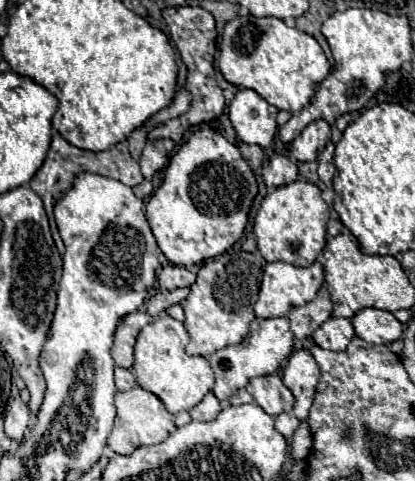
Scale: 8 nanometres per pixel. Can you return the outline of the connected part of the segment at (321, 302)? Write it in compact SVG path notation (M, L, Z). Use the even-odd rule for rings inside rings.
M322 286L314 300L310 300L304 306L294 306L288 312L288 320L292 326L292 332L298 340L306 340L312 336L312 332L324 324L332 316L332 300L328 290Z

